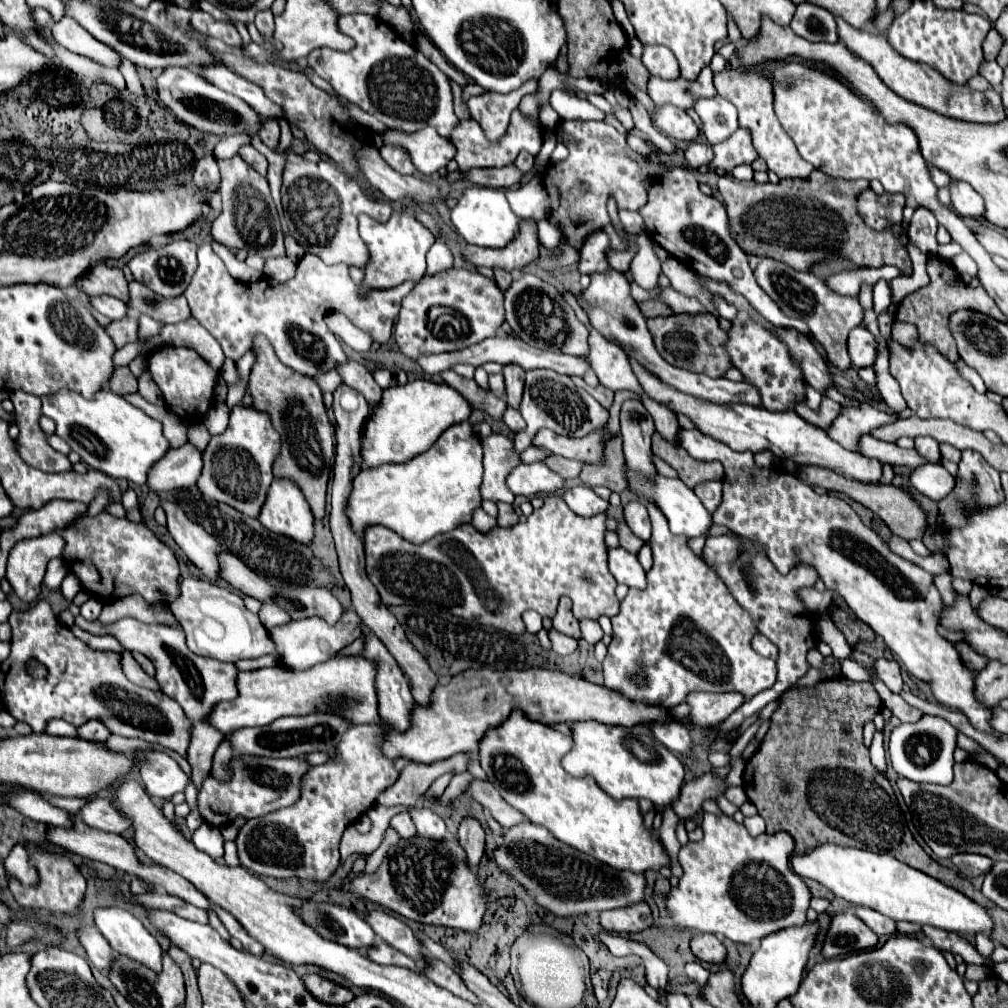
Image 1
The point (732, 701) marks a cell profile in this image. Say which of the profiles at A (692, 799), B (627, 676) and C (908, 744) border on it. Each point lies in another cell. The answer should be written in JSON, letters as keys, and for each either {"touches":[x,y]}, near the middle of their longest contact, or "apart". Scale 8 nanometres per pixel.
{"A":"apart","B":{"touches":[716,692]},"C":"apart"}

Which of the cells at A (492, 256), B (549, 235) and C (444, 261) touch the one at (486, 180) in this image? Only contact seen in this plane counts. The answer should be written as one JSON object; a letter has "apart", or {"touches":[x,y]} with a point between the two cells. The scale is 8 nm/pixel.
{"A":"apart","B":"apart","C":"apart"}

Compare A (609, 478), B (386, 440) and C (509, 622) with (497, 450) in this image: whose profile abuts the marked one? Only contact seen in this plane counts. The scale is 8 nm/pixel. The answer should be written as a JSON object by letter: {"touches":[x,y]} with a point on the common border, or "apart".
{"A":"apart","B":"apart","C":"apart"}

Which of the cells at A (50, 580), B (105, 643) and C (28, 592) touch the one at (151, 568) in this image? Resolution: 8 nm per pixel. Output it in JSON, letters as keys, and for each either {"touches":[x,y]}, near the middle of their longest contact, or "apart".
{"A":{"touches":[65,563]},"B":"apart","C":{"touches":[64,543]}}

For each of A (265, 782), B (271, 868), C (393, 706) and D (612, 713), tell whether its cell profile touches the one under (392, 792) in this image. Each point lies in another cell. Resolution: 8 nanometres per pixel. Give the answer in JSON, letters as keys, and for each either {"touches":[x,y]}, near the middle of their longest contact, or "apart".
{"A":"apart","B":{"touches":[386,788]},"C":"apart","D":{"touches":[443,759]}}

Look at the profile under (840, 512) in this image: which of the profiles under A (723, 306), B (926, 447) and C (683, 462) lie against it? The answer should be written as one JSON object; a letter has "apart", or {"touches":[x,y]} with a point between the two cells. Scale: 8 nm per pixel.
{"A":"apart","B":"apart","C":{"touches":[704,460]}}

